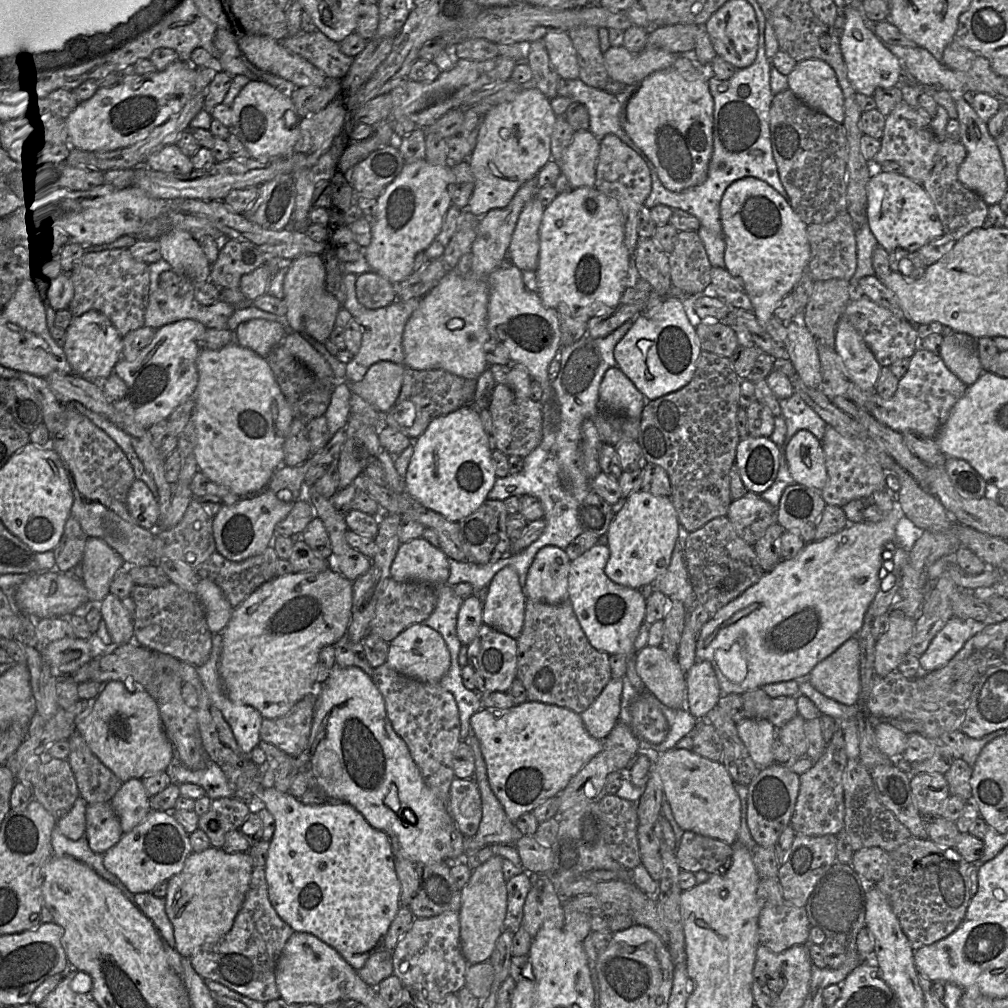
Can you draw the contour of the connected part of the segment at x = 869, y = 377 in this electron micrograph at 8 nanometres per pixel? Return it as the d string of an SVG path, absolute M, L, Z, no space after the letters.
M843 315L836 326L835 350L852 383L861 389L874 389L882 366L862 336Z

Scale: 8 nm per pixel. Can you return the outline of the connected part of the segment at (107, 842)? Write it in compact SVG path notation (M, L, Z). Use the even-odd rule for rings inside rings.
M110 803L88 804L86 807L85 837L89 848L103 855L116 845L124 834L120 820Z

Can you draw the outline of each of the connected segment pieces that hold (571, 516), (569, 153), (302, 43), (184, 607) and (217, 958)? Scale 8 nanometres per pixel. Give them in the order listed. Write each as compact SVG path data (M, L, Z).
M633 320L623 323L604 338L591 338L584 335L577 342L561 347L559 351L560 371L555 380L551 381L555 409L543 406L542 440L531 453L524 457L524 464L520 472L497 478L488 493L487 499L501 501L511 496L537 497L543 505L546 521L541 536L522 551L508 552L507 555L492 563L474 564L449 558L450 573L447 584L456 586L459 583L469 583L475 591L479 591L490 584L498 571L506 566L512 566L519 576L519 582L525 594L527 573L537 552L545 546L556 546L564 550L584 532L580 526L578 508L591 491L591 487L582 471L582 424L585 419L591 419L600 407L601 381L610 367L617 367L614 348L631 328L632 323Z
M578 130L558 162L573 188L594 187L600 140L589 130Z
M319 30L312 33L300 31L280 42L288 51L305 58L329 78L344 78L355 60L355 57L343 54L339 44Z
M168 582L161 587L135 585L130 597L135 603L134 640L142 647L169 654L196 668L207 662L212 647L212 633L196 594Z
M254 867L243 905L235 917L232 928L209 946L202 946L201 950L190 957L191 965L203 979L213 980L252 1000L267 1003L280 997L275 980L276 963L293 932L270 903L264 868Z

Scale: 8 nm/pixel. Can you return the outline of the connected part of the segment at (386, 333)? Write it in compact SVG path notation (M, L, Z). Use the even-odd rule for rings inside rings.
M342 273L343 283L346 289L346 300L343 307L345 307L352 314L353 319L363 327L362 344L353 360L345 364L330 354L323 342L319 342L308 335L302 335L329 363L337 380L342 381L347 378L347 380L352 383L361 381L369 368L379 361L390 361L400 365L404 364L405 355L402 346L404 329L407 321L417 309L421 300L421 298L412 298L407 301L396 299L385 307L368 309L361 304L357 298L356 281L358 276L359 275L353 273Z

